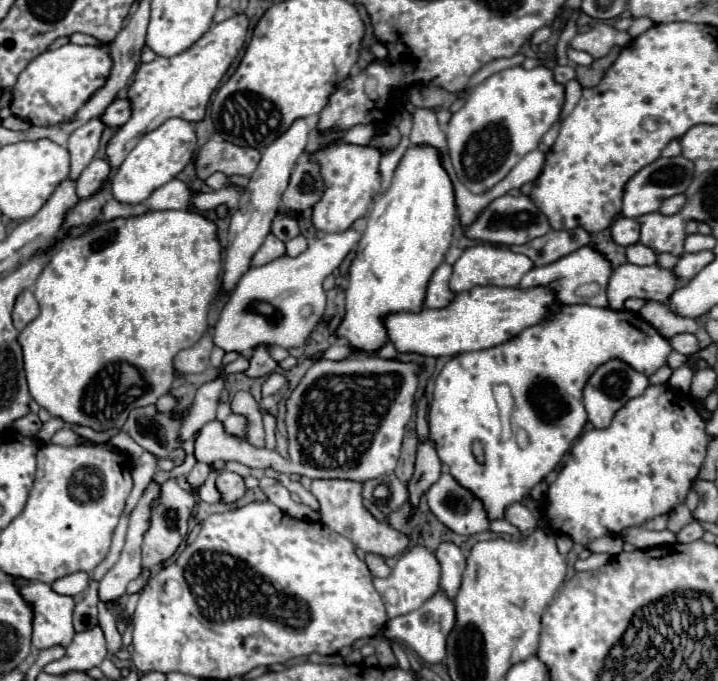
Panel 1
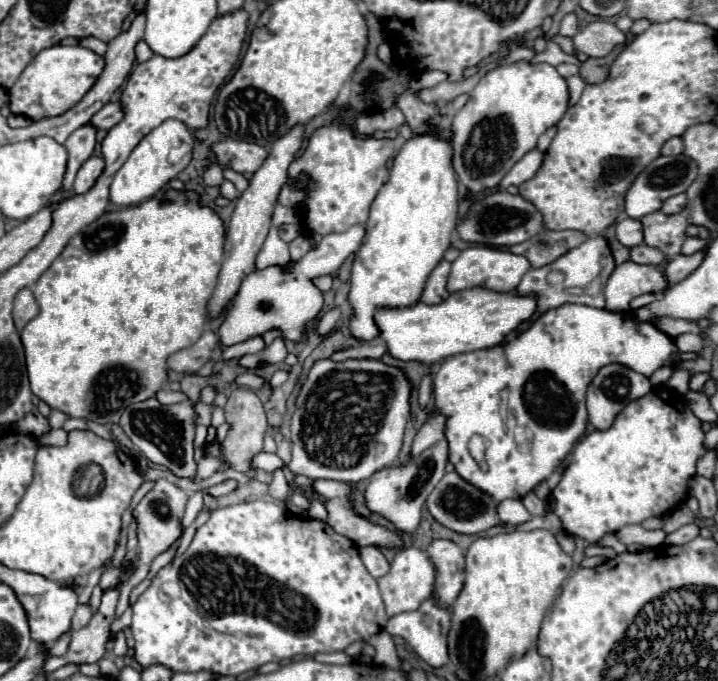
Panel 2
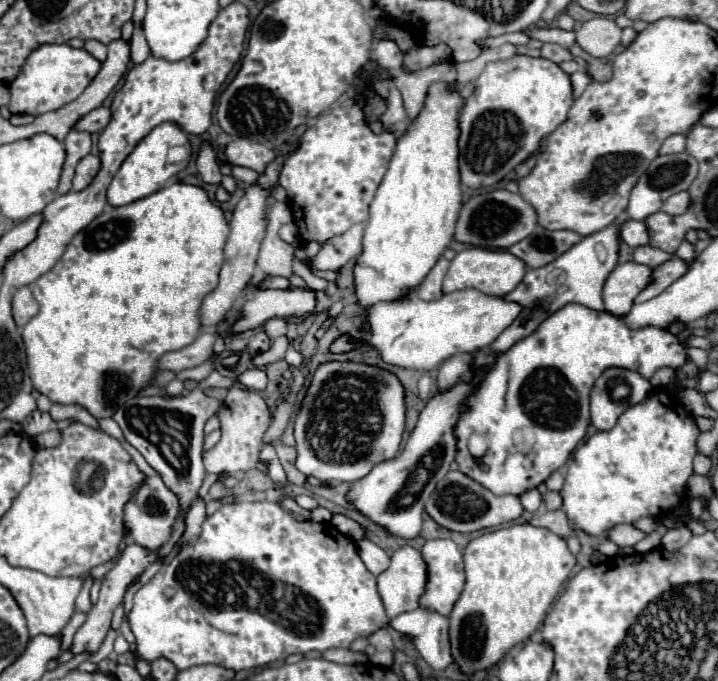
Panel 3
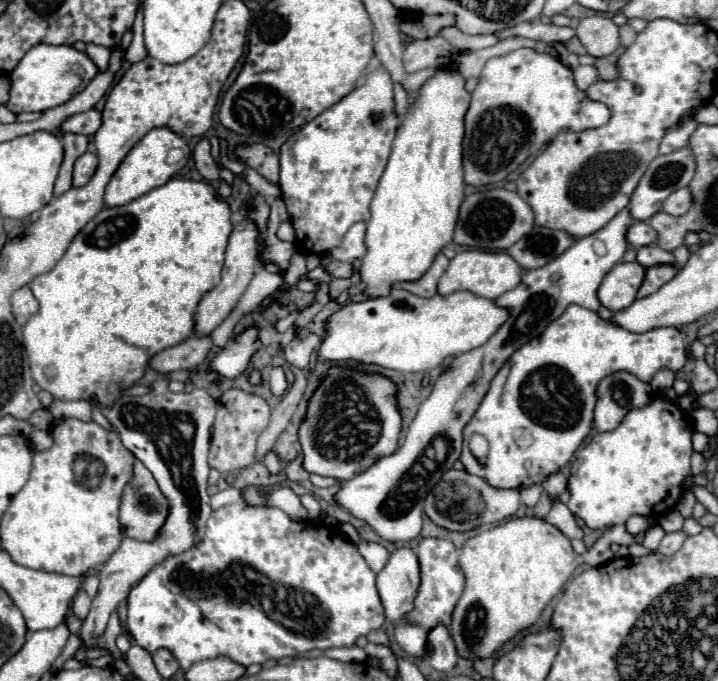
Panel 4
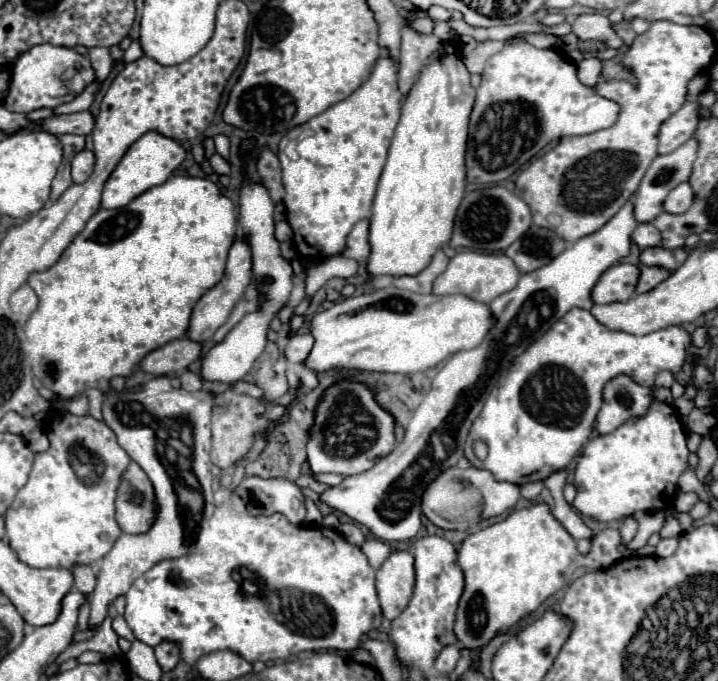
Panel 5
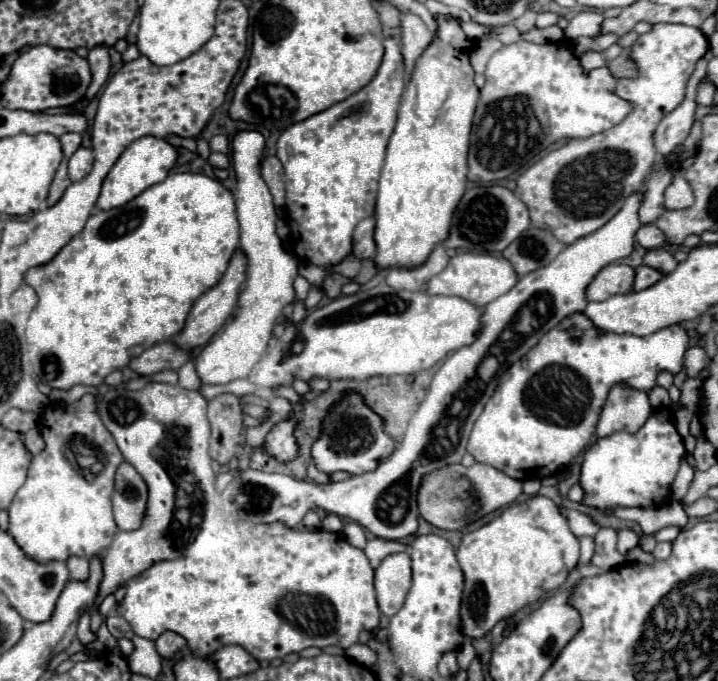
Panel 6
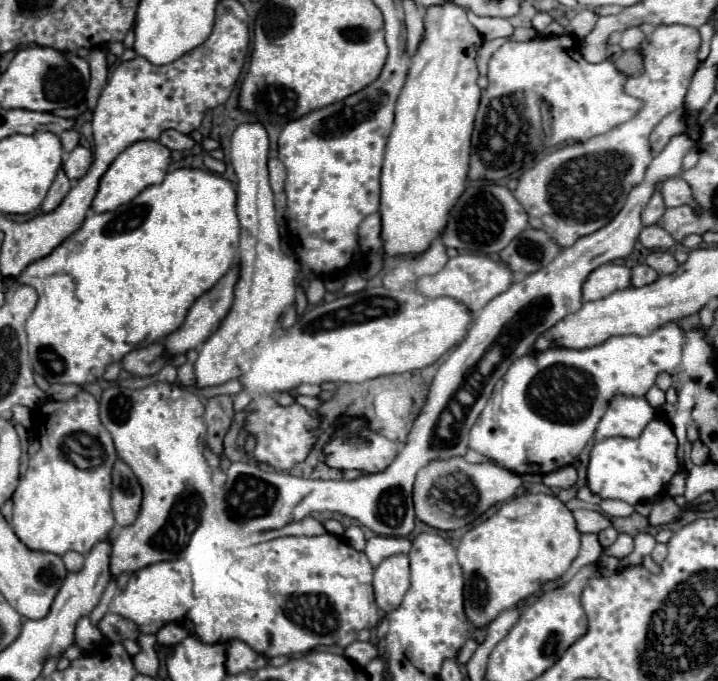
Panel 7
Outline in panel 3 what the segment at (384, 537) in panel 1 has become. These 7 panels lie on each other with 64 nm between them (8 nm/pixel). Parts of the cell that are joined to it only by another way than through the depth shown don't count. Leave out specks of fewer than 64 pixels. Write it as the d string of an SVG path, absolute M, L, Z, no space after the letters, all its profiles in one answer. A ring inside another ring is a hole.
M332 514L332 520L330 520L330 522L332 522L332 526L334 526L338 532L350 536L352 540L364 540L364 538L366 538L366 530L364 530L356 520L348 518L346 514Z

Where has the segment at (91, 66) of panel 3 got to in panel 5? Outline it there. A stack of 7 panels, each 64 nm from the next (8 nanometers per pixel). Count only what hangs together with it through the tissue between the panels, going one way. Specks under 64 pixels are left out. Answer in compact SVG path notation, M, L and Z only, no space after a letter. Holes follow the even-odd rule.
M38 44L24 52L12 66L12 80L8 88L8 96L4 98L4 108L10 112L32 112L38 108L56 108L58 104L74 100L92 80L96 72L90 60L78 54L74 48Z

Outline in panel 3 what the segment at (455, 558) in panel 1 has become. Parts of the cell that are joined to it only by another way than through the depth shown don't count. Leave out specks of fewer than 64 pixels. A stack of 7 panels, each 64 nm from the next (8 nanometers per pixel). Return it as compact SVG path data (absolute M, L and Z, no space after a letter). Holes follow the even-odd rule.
M428 540L422 548L422 556L424 556L426 566L428 566L428 584L426 584L426 592L420 600L420 606L448 616L452 612L454 600L458 600L458 596L464 588L462 552L452 540Z

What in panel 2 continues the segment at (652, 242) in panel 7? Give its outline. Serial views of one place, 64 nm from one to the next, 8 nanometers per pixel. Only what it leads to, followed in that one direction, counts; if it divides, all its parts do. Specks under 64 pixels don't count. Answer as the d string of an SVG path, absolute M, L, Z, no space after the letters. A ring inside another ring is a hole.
M632 218L618 222L616 224L616 238L628 248L642 244L642 224L638 220L632 220Z

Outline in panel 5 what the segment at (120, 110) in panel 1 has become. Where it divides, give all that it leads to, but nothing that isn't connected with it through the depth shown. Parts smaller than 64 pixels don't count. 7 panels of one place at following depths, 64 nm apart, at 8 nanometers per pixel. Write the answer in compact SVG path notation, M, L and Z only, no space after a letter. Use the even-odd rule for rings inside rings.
M90 110L76 112L76 114L62 114L62 116L50 116L40 122L40 130L52 132L56 136L60 134L82 134L88 136L94 130L94 116Z

